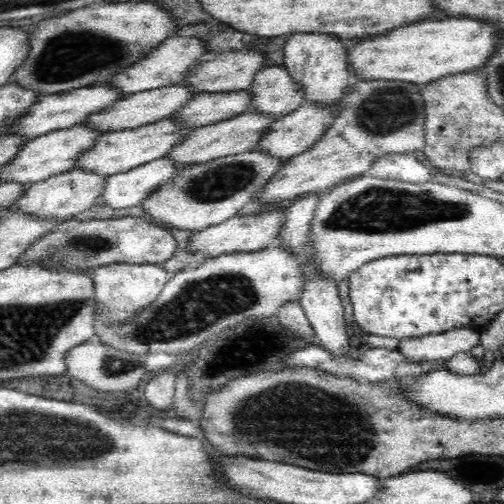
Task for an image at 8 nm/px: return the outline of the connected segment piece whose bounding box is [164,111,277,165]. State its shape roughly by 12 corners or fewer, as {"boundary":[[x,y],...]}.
{"boundary":[[276,117],[196,127],[164,157],[193,165],[254,150]]}

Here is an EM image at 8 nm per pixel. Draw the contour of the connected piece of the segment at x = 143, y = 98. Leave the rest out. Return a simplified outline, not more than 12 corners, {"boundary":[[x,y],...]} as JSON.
{"boundary":[[181,85],[136,92],[81,124],[106,133],[170,118],[196,92]]}

